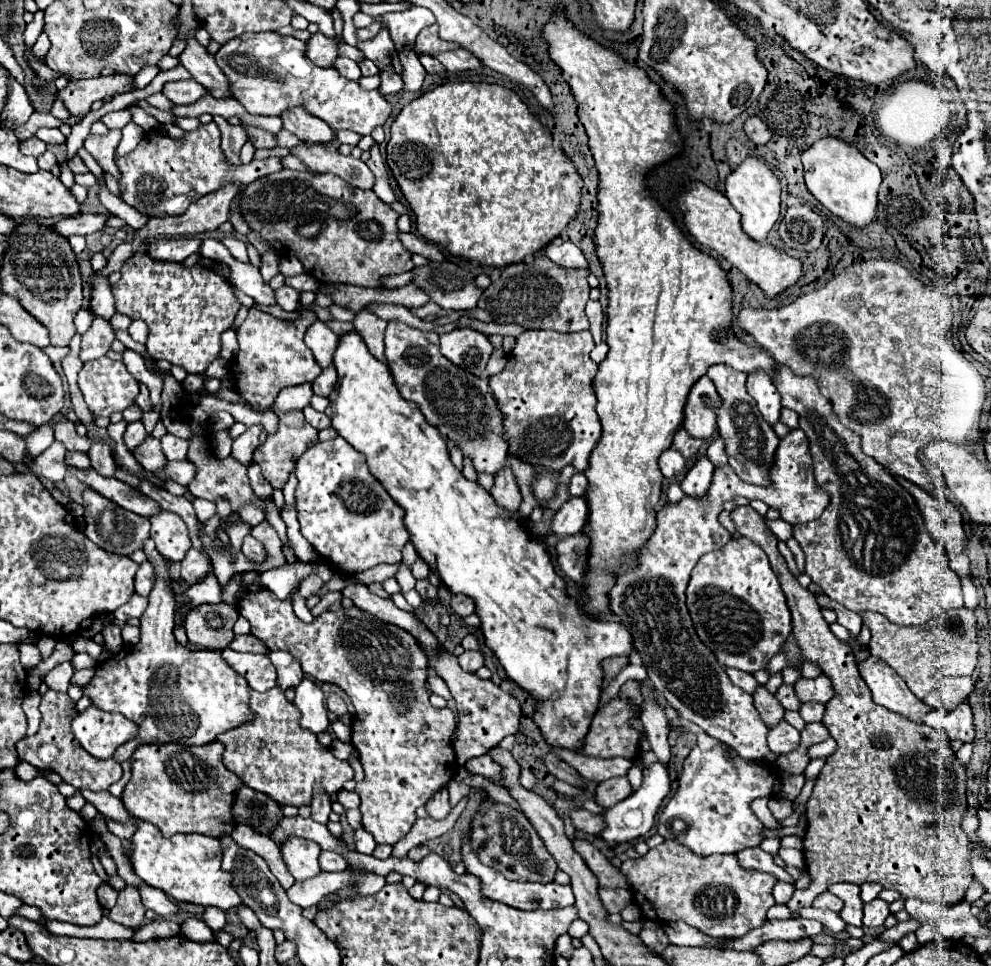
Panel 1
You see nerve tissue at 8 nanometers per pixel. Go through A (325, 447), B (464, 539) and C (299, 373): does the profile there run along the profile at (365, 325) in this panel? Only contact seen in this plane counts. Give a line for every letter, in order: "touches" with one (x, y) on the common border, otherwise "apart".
A: apart
B: touches (367, 347)
C: apart

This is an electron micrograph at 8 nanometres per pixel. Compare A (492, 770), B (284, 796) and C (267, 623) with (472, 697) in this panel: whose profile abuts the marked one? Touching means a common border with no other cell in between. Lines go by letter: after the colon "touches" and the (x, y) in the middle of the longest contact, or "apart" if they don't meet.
A: touches (473, 756)
B: apart
C: touches (452, 745)

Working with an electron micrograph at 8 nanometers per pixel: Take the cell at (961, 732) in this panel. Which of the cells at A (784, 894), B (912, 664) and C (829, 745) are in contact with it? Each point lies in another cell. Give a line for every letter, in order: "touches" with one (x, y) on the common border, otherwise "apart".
A: apart
B: apart
C: apart

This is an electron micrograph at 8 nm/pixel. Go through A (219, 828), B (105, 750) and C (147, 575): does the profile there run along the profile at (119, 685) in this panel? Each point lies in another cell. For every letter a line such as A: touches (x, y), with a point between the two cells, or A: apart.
A: touches (171, 743)
B: touches (125, 718)
C: touches (155, 576)

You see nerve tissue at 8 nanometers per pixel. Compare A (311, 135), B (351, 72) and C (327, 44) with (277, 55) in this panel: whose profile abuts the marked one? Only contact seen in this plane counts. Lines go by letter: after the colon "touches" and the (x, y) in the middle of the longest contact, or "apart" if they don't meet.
A: touches (309, 114)
B: touches (342, 74)
C: touches (311, 60)

